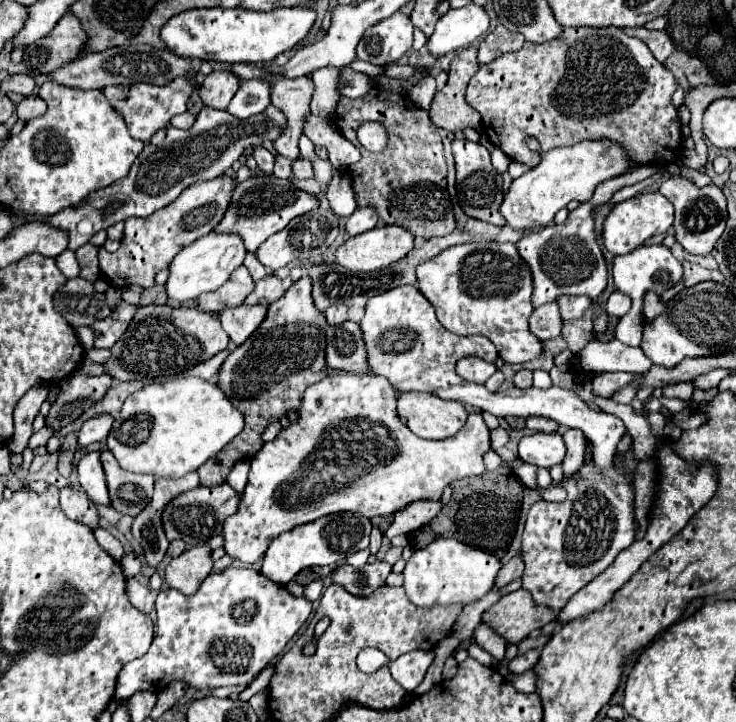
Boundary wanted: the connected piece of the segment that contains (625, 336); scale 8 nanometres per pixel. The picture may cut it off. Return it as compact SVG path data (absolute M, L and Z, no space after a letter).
M624 315L616 327L616 339L620 339L626 345L640 345L642 327L644 327L644 319L626 319Z

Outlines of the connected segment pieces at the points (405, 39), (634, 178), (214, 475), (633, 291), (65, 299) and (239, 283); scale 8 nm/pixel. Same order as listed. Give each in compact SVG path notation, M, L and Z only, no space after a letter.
M396 11L392 17L364 31L358 43L358 59L374 65L396 63L412 47L412 31L410 17Z
M642 165L636 171L630 171L622 175L620 179L608 179L602 181L590 203L582 203L576 211L568 215L568 219L562 225L548 225L538 231L524 233L520 241L516 243L516 249L520 257L528 263L530 273L532 273L532 283L534 283L534 293L532 293L532 305L540 307L544 303L552 303L558 295L588 295L592 301L596 301L606 285L608 285L608 271L606 271L606 261L602 257L600 245L596 241L594 233L594 219L592 219L592 209L598 205L604 205L610 201L610 197L622 189L624 185L634 185L652 173L656 173L660 165Z
M308 275L300 277L296 283L290 285L290 289L284 293L282 299L278 299L278 303L272 303L268 307L266 319L262 321L262 325L254 331L254 335L250 335L242 345L238 345L222 363L220 367L220 375L218 375L218 387L226 393L226 397L230 399L230 403L242 411L244 415L244 429L238 433L238 439L234 439L234 443L230 443L230 447L224 447L218 455L214 455L214 459L210 459L210 463L198 467L198 475L200 475L200 483L204 487L214 487L226 481L230 469L228 469L228 459L232 463L238 463L242 459L252 459L264 445L262 441L262 433L264 429L278 421L280 417L284 417L288 411L298 411L300 409L300 401L302 401L302 393L322 381L328 375L328 367L326 367L326 317L324 313L320 313L314 303L312 303L312 281Z
M642 245L626 255L618 255L614 257L614 265L612 265L612 281L616 291L626 293L632 299L632 307L630 307L630 315L632 317L640 317L642 315L642 307L644 307L644 295L646 293L664 293L666 289L674 287L678 281L682 279L682 265L680 261L670 253L668 247L664 245Z
M80 277L68 279L54 293L54 309L76 329L108 317L112 311L104 293L96 293L92 283Z
M244 265L232 271L230 279L220 285L216 291L202 293L198 297L198 307L208 313L220 313L226 307L238 307L244 303L244 299L254 291L254 281Z

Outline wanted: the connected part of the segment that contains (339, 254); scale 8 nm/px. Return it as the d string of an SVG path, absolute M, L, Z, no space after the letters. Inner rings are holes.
M378 225L358 237L350 237L336 251L336 259L350 271L378 271L406 257L414 247L414 237L398 225Z

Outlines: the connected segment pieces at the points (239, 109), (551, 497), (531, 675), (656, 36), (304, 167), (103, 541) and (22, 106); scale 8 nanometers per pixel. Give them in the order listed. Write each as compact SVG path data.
M258 79L242 81L238 93L228 105L228 113L238 119L248 119L256 113L262 113L270 105L270 87L266 83L258 83Z
M552 485L552 487L548 487L548 489L542 489L540 493L542 493L542 497L544 497L546 501L564 501L564 499L566 499L564 487L556 487L556 485Z
M530 669L530 671L522 673L522 675L512 675L510 683L514 685L514 689L520 689L524 693L536 691L536 673Z
M644 27L624 29L624 31L626 31L630 37L642 39L642 41L650 47L652 55L654 55L658 61L666 61L666 59L672 55L672 51L674 51L674 43L670 43L670 37L666 35L666 31L648 31L648 29L644 29Z
M296 159L292 163L292 177L296 179L310 179L314 175L314 169L312 169L312 163L308 159Z
M104 529L94 531L94 535L96 535L96 539L98 539L100 547L102 547L108 555L112 555L116 561L118 561L118 559L122 559L124 551L122 551L122 545L120 545L120 541L118 541L118 539L114 539L114 537L112 537L108 531L104 531Z
M30 95L30 97L24 97L18 107L16 107L16 115L18 119L22 121L28 121L32 117L40 117L42 113L46 111L46 103L38 97L38 95Z

